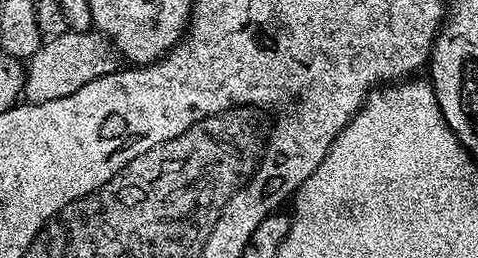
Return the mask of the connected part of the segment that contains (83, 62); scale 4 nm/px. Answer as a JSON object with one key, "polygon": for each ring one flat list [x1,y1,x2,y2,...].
{"polygon":[[70,30,63,33,63,37,44,40,41,48,28,60,23,95,31,103,55,101,59,97,75,93,75,89,83,89,87,81,95,81,107,73,118,70,118,67,115,48,104,35,94,33,92,30,87,32]]}

